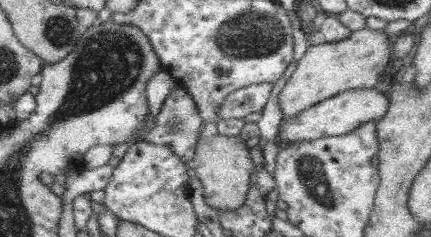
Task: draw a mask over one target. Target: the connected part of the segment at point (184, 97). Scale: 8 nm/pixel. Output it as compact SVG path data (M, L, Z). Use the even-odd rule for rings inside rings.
M178 83L166 97L155 125L142 138L146 142L170 146L177 157L189 162L194 158L203 120L188 91ZM174 121L175 124L169 124Z

